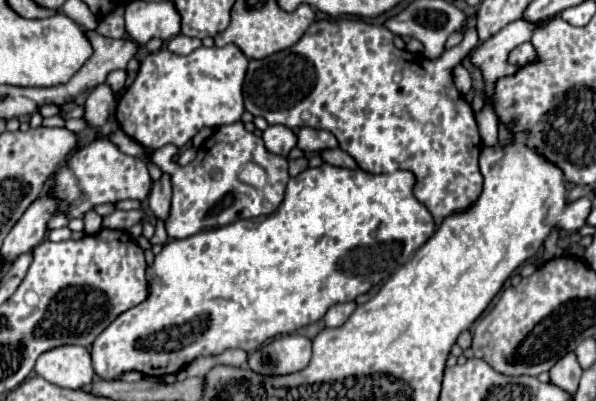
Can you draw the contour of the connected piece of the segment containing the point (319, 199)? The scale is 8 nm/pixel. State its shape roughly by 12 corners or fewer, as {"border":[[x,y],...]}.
{"border":[[321,164],[167,242],[95,372],[253,352],[435,232],[407,170]]}

